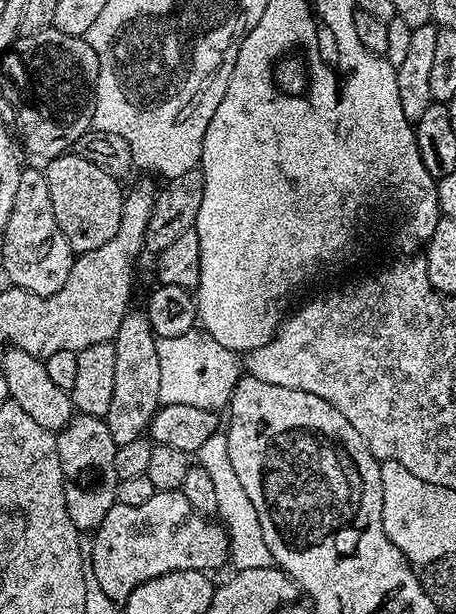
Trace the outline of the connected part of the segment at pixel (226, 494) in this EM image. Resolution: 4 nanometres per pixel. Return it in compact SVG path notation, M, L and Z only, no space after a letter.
M219 433L208 437L204 445L196 452L197 466L203 467L212 477L214 488L216 488L216 505L218 506L217 518L226 528L226 536L230 538L229 562L237 570L264 569L274 566L274 558L264 545L264 537L260 529L260 521L256 517L256 509L248 493L244 493L244 485L240 485L240 477L236 477L236 469L232 469L232 457L228 457L228 441L225 434Z

